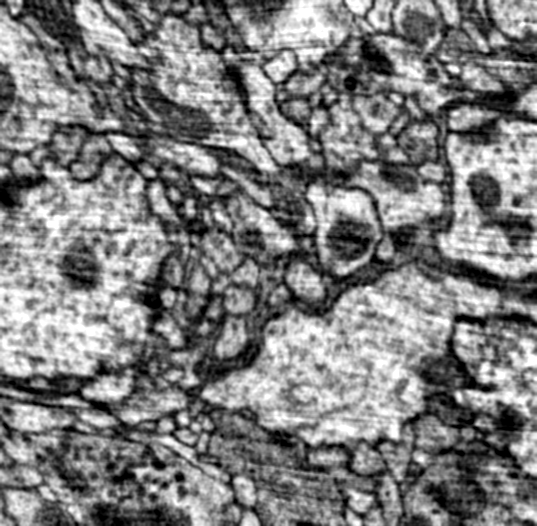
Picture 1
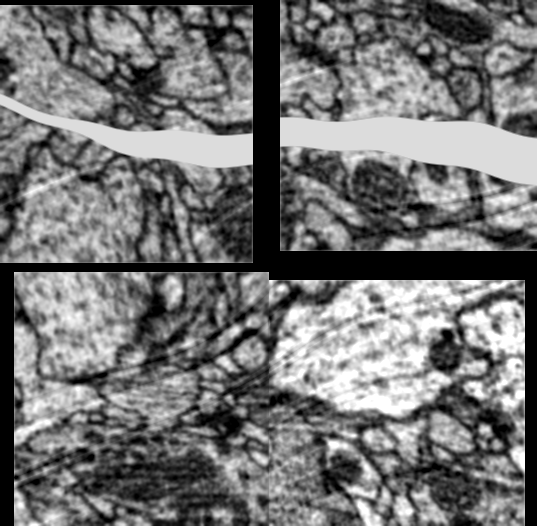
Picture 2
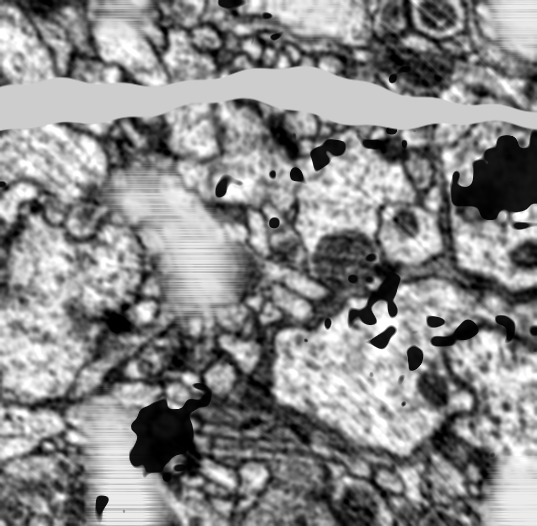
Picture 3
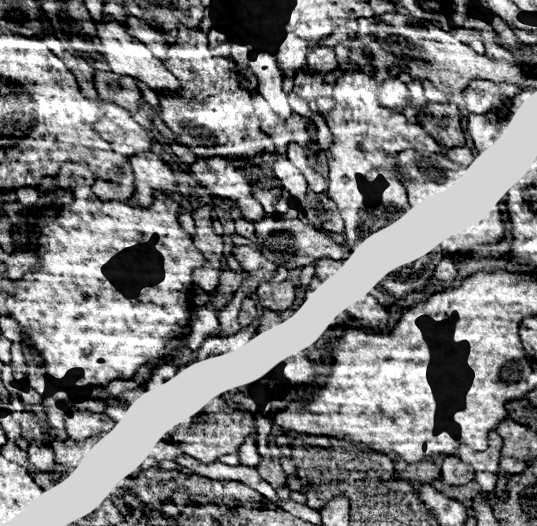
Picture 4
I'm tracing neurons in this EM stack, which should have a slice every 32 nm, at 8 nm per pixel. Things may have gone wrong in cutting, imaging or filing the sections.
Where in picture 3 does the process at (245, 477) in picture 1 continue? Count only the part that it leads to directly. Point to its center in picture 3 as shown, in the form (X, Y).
(255, 475)

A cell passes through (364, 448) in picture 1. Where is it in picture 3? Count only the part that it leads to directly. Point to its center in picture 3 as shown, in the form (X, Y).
(387, 482)

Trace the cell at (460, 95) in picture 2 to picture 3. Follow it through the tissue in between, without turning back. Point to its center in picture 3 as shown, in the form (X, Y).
(418, 165)

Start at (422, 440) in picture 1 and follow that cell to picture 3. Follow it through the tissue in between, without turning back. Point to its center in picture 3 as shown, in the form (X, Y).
(442, 474)

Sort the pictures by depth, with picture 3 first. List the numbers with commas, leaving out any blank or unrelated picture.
3, 2, 4, 1

